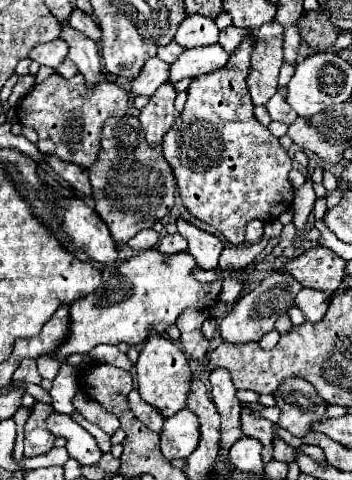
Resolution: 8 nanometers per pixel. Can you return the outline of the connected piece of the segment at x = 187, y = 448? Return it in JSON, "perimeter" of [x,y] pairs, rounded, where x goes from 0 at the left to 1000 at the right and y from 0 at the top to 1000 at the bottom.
{"perimeter":[[[523,850],[472,871],[466,904],[455,904],[455,933],[477,958],[534,954],[568,921],[568,875],[545,854]]]}

